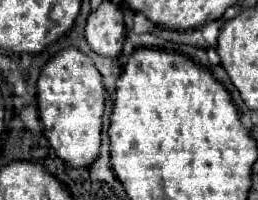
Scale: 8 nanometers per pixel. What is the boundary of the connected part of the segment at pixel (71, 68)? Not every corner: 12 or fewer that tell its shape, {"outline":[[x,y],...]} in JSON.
{"outline":[[65,48],[37,82],[45,136],[73,168],[101,148],[105,86]]}

